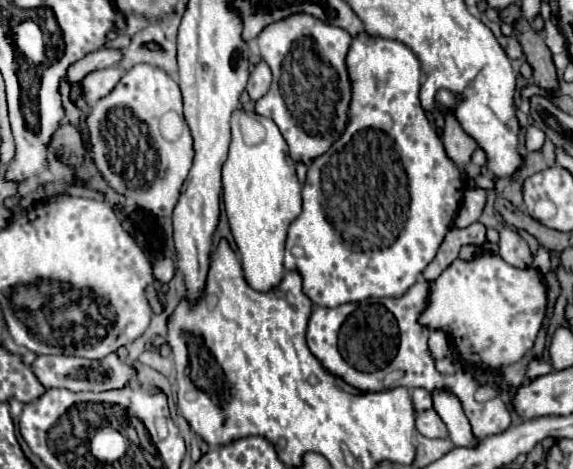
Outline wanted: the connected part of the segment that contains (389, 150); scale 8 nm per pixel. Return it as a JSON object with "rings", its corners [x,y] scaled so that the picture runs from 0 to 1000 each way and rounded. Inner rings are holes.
{"rings":[[[628,70],[604,117],[614,177],[611,262],[569,330],[541,348],[527,394],[527,454],[506,480],[496,569],[527,586],[531,625],[558,655],[590,655],[642,633],[698,633],[723,603],[761,535],[799,454],[810,386],[733,224],[733,130],[698,87]]]}

